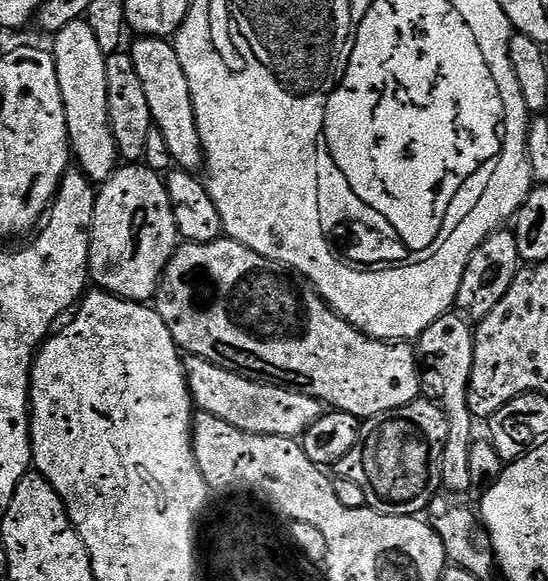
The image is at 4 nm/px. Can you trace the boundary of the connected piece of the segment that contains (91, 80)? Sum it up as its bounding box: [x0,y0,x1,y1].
[50,18,118,185]

